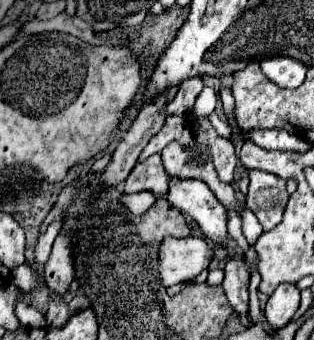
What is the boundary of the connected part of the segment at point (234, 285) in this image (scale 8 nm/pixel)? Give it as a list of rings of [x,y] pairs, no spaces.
[[[232,260],[226,264],[226,278],[222,282],[222,288],[226,292],[228,302],[238,312],[242,324],[250,324],[248,320],[248,272],[244,268],[244,260]]]

